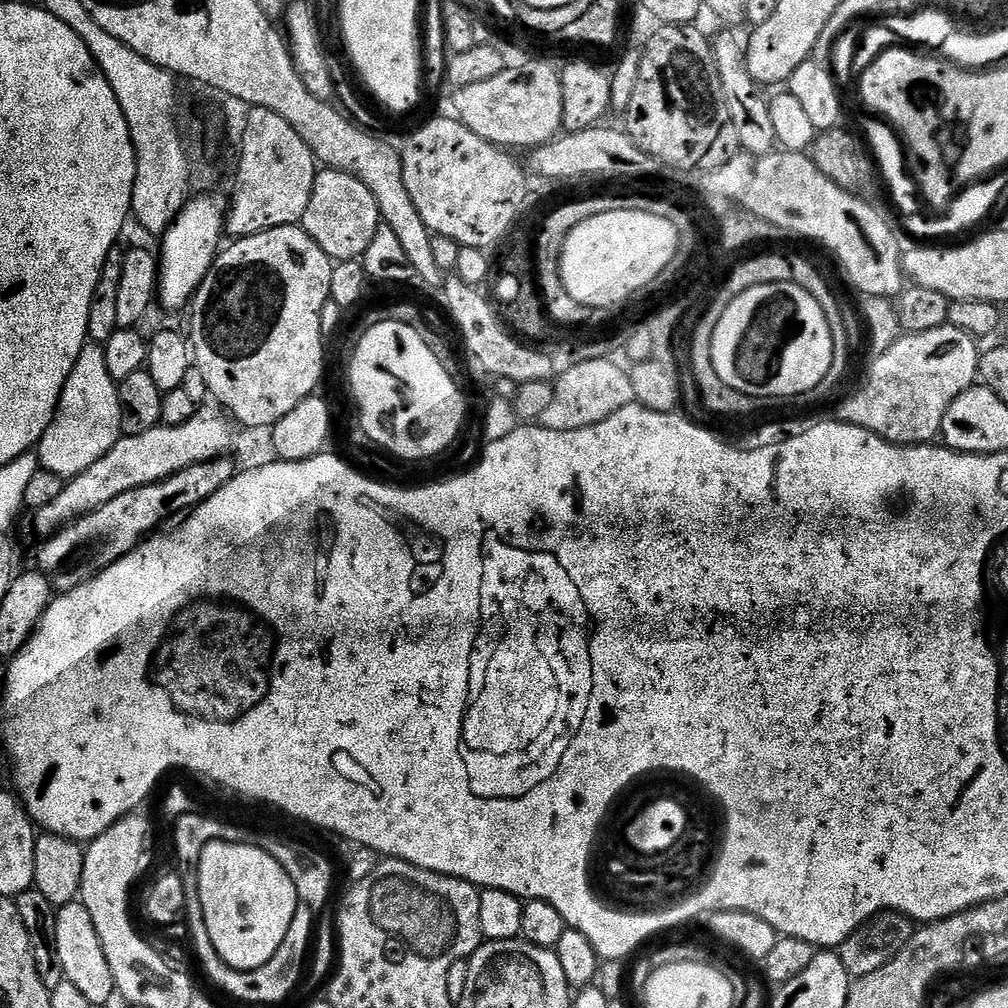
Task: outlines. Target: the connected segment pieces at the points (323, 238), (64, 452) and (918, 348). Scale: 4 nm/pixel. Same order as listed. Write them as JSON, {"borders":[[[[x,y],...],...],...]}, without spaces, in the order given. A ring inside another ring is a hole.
{"borders":[[[[337,168],[317,171],[316,184],[302,227],[333,262],[359,261],[364,257],[374,234],[378,234],[381,223],[378,202],[374,202],[374,194],[370,194],[366,182],[339,172]]],[[[87,343],[74,362],[74,370],[62,390],[54,418],[38,445],[41,469],[65,478],[90,470],[120,441],[120,390],[106,370],[106,354],[99,344]]],[[[949,323],[938,329],[926,330],[925,333],[901,335],[900,339],[894,342],[894,346],[890,346],[890,350],[875,357],[876,361],[868,368],[868,381],[849,400],[844,400],[837,406],[835,419],[870,430],[891,444],[911,446],[935,441],[940,436],[942,418],[946,418],[950,402],[954,402],[958,394],[977,383],[982,352],[981,349],[976,349],[976,344],[977,337],[960,328],[953,328]]]]}

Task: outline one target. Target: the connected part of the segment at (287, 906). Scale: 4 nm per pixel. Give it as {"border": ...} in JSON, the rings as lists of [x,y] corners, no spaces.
{"border":[[[215,840],[206,845],[196,866],[198,890],[202,894],[202,914],[206,914],[206,930],[210,930],[210,942],[214,942],[214,950],[218,950],[226,963],[243,972],[266,966],[266,962],[278,954],[278,946],[282,946],[286,930],[290,930],[290,922],[296,913],[298,901],[290,874],[286,874],[280,863],[256,844],[231,844],[228,840]]]}

